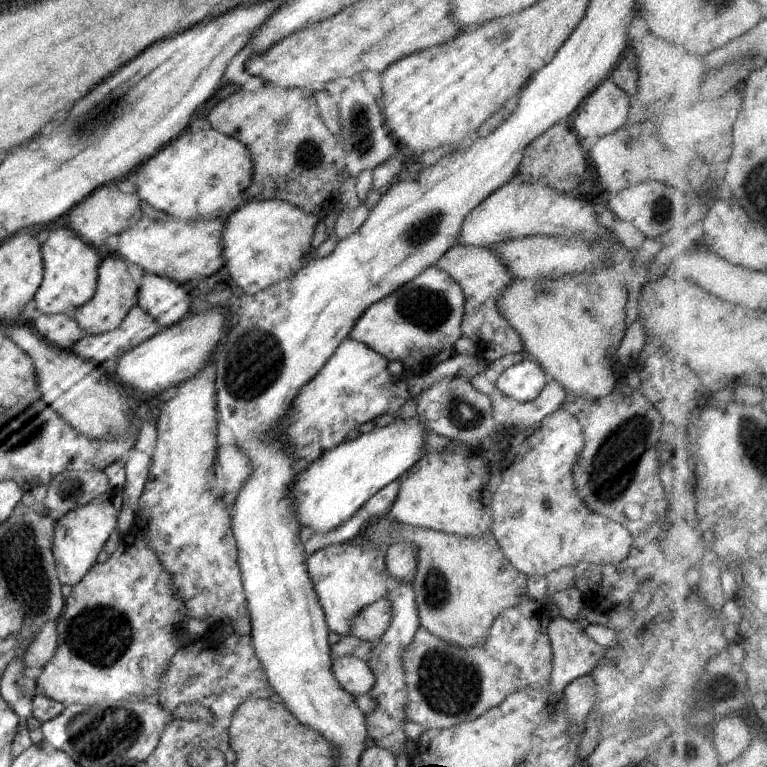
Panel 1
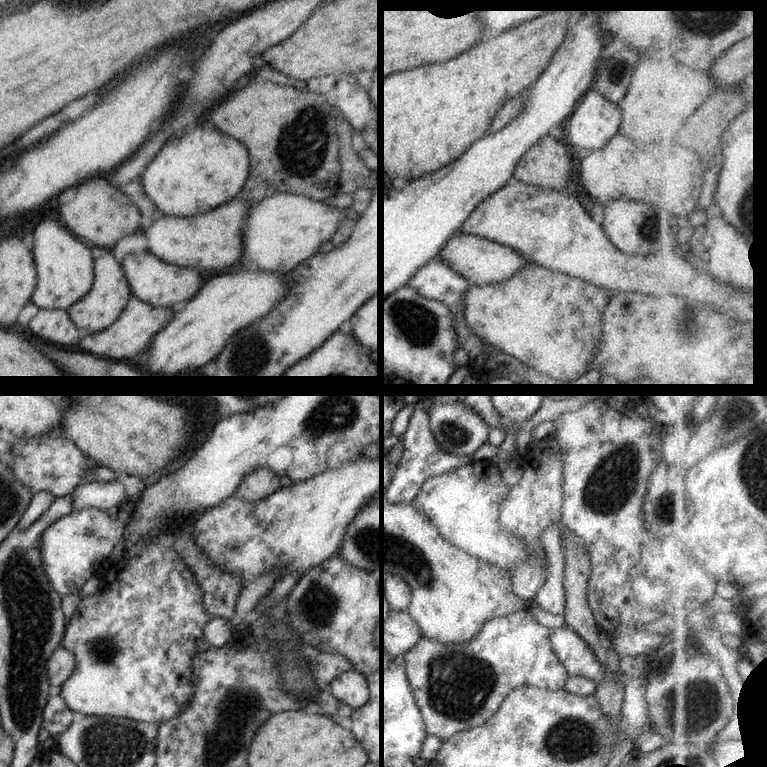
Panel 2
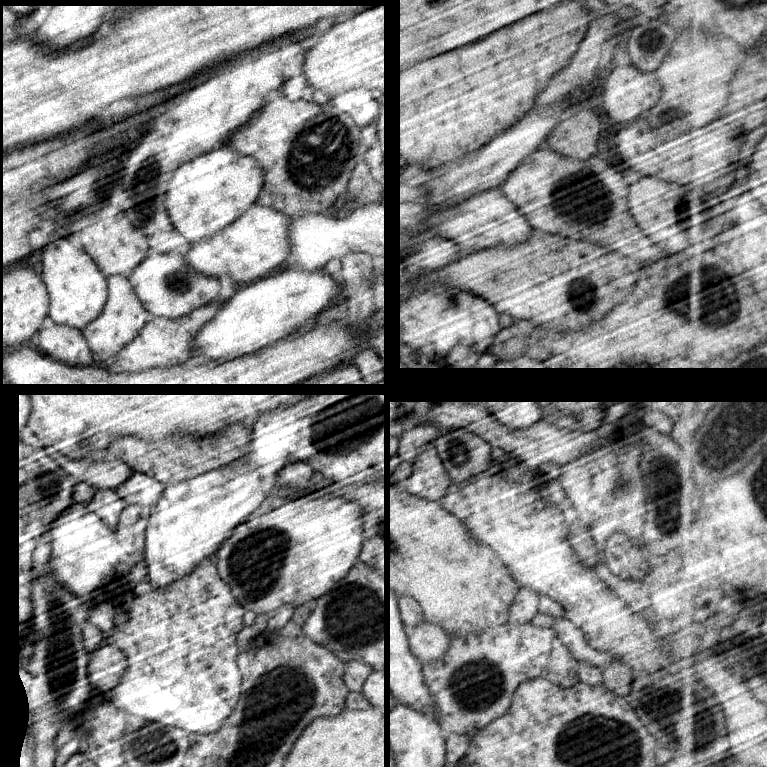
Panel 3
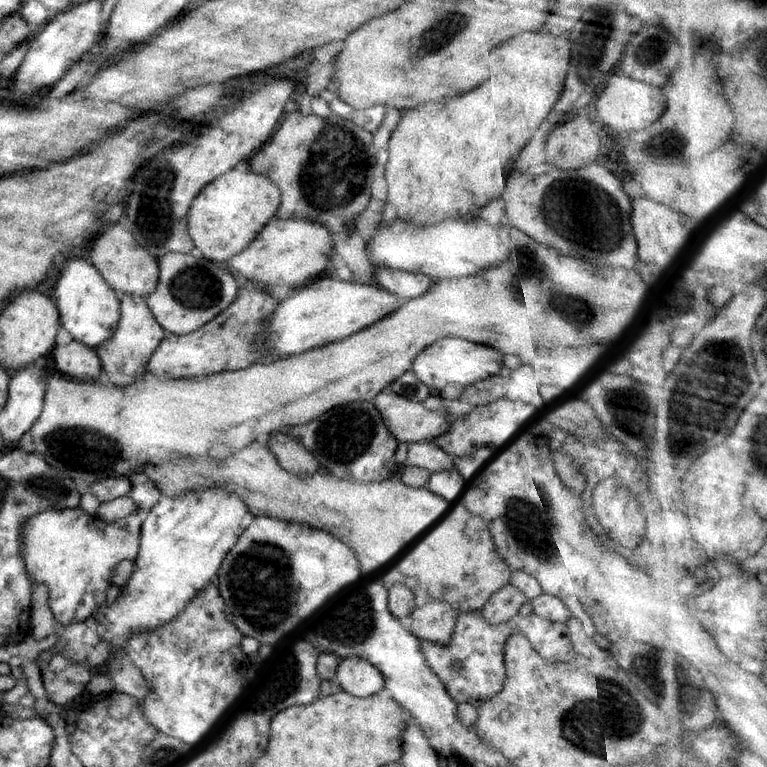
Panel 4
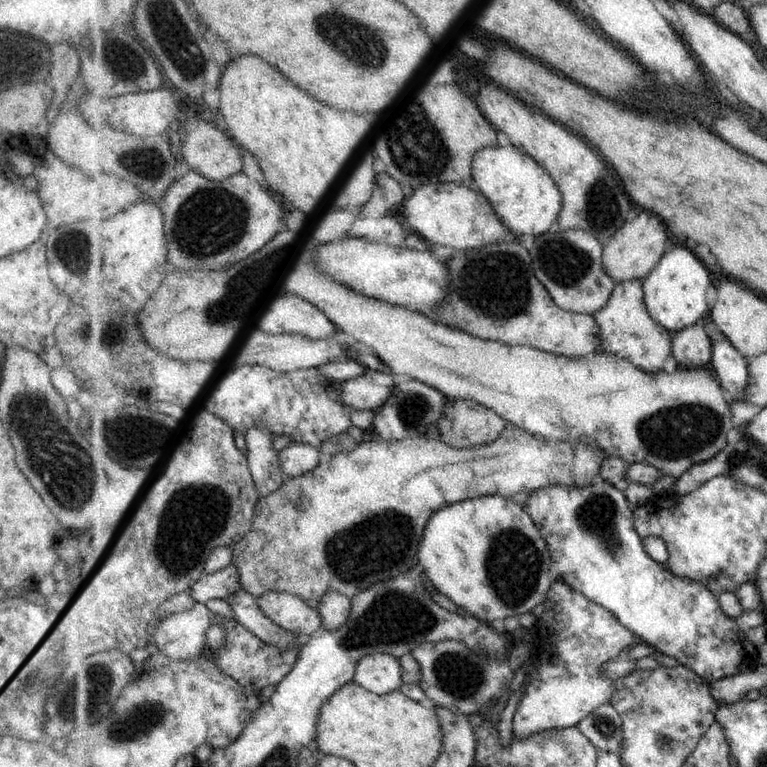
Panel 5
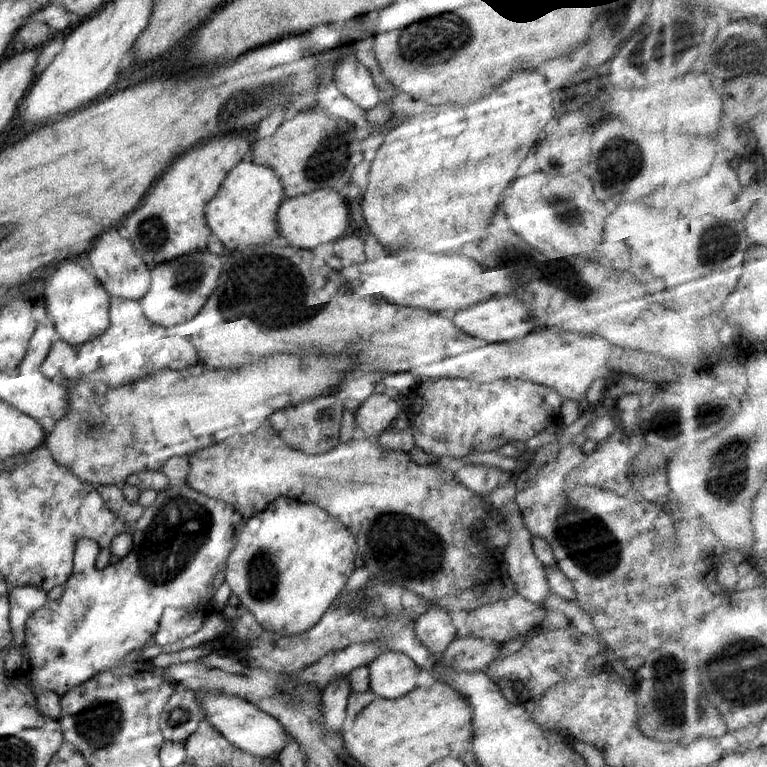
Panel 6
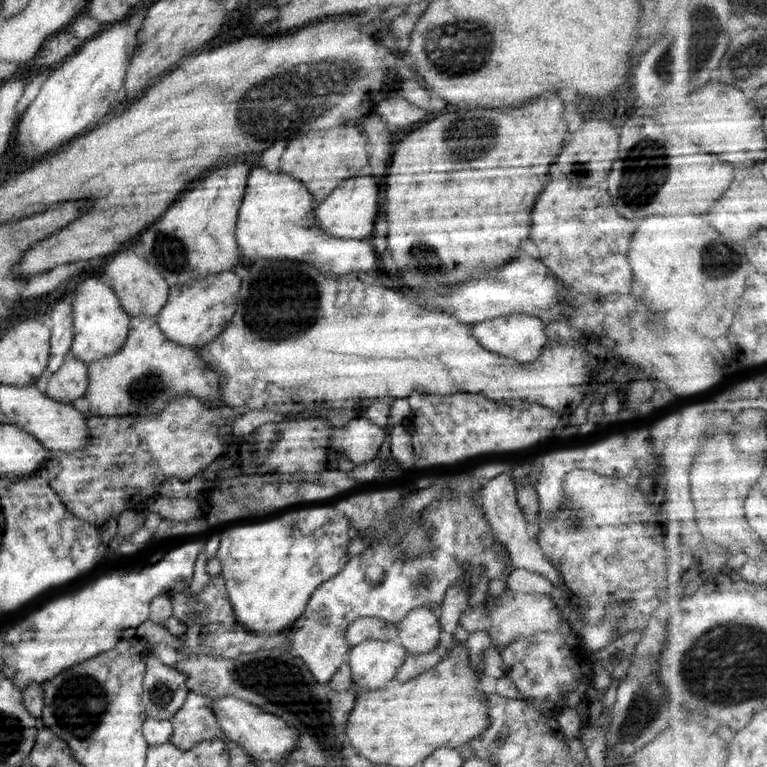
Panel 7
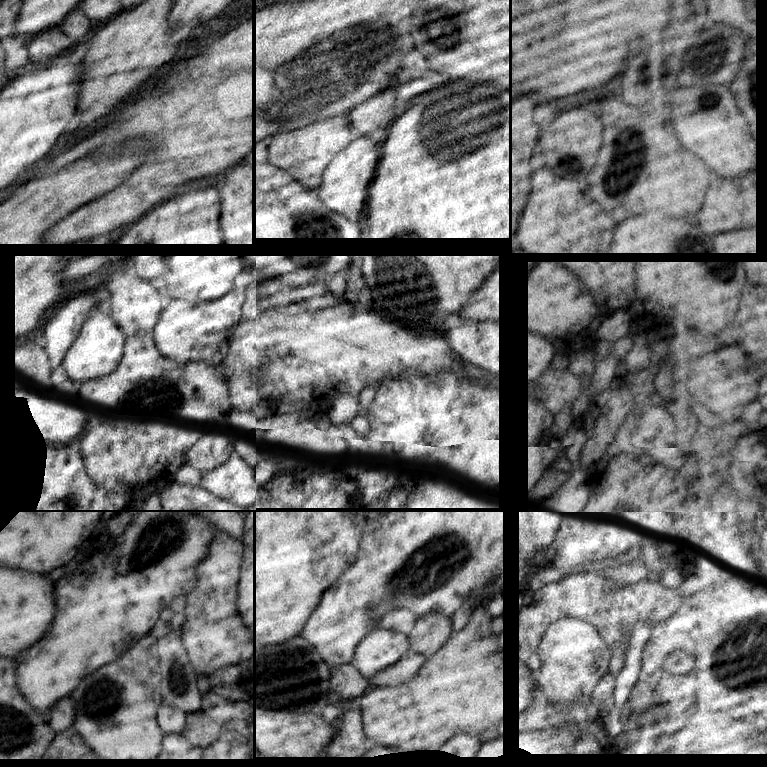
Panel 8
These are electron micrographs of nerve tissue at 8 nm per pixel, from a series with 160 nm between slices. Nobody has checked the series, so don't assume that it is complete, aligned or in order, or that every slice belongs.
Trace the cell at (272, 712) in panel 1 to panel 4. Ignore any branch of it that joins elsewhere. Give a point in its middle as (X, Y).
(334, 748)

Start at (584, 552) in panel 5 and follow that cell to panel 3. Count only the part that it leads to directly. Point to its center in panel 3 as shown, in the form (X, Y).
(352, 430)

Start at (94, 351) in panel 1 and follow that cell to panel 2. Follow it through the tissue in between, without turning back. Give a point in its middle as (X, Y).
(132, 335)

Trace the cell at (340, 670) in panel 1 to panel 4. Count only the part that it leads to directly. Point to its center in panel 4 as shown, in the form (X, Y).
(360, 679)

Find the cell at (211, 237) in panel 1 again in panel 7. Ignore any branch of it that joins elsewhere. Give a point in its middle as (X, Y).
(351, 212)

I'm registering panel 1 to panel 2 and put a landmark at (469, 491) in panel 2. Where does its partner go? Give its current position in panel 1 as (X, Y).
(469, 479)

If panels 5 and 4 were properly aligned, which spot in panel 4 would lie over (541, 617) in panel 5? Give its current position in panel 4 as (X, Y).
(240, 647)

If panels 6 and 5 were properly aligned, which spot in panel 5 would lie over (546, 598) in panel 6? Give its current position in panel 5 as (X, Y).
(218, 591)

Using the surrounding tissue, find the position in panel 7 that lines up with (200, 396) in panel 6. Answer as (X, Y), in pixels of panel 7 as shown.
(193, 411)

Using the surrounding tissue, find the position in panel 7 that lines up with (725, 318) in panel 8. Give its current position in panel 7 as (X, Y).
(730, 319)

